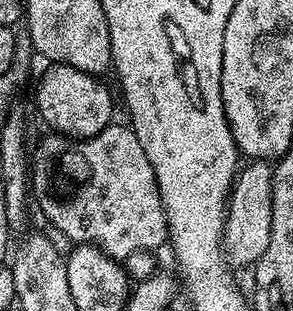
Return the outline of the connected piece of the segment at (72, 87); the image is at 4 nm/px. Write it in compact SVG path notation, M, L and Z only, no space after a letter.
M55 64L47 68L49 70L41 76L40 83L36 86L36 110L44 117L49 131L79 140L93 138L110 125L113 121L112 94L100 83L103 81L97 75Z

